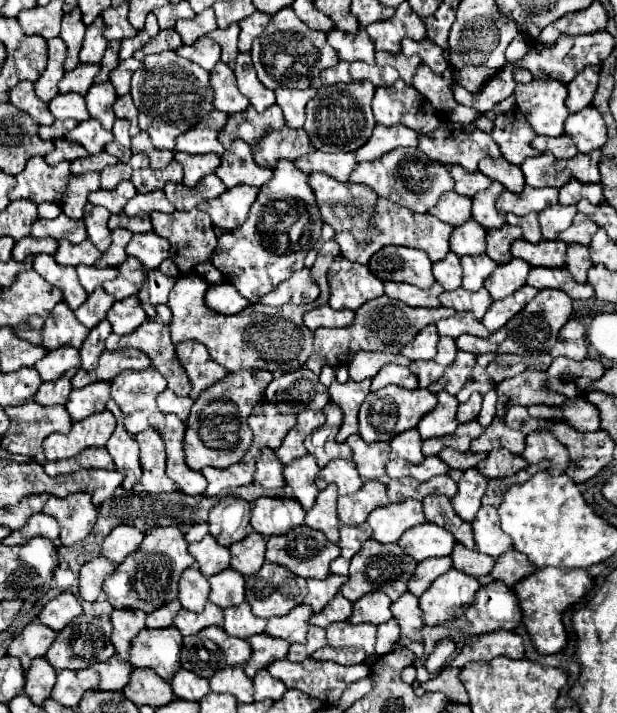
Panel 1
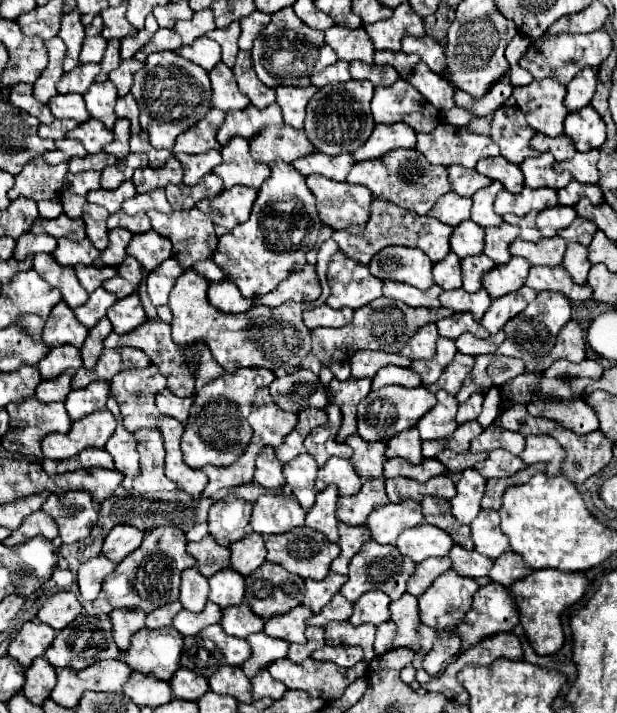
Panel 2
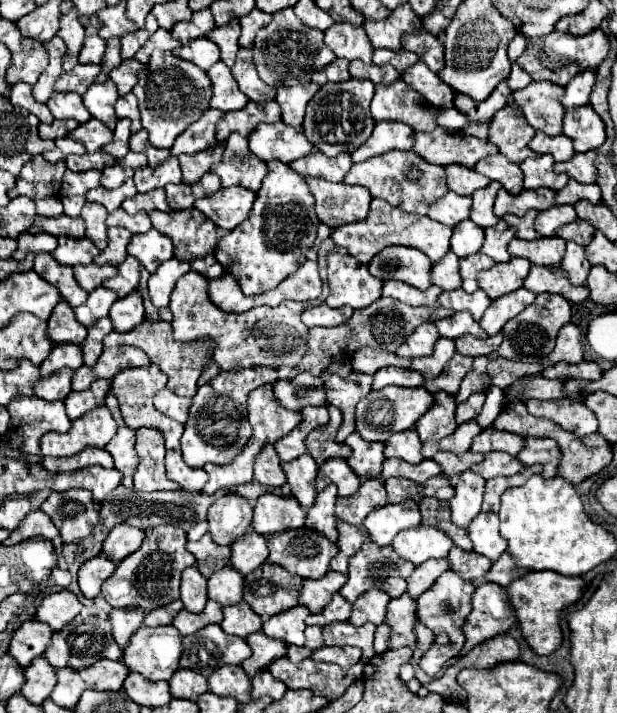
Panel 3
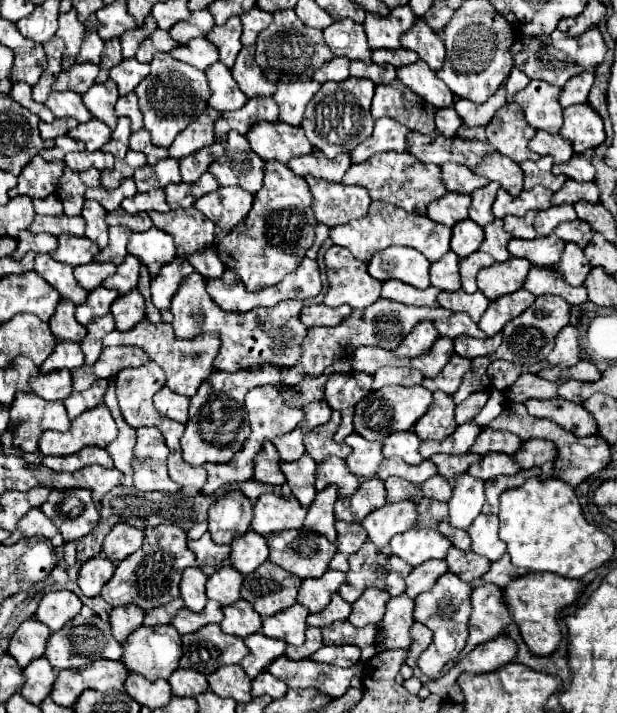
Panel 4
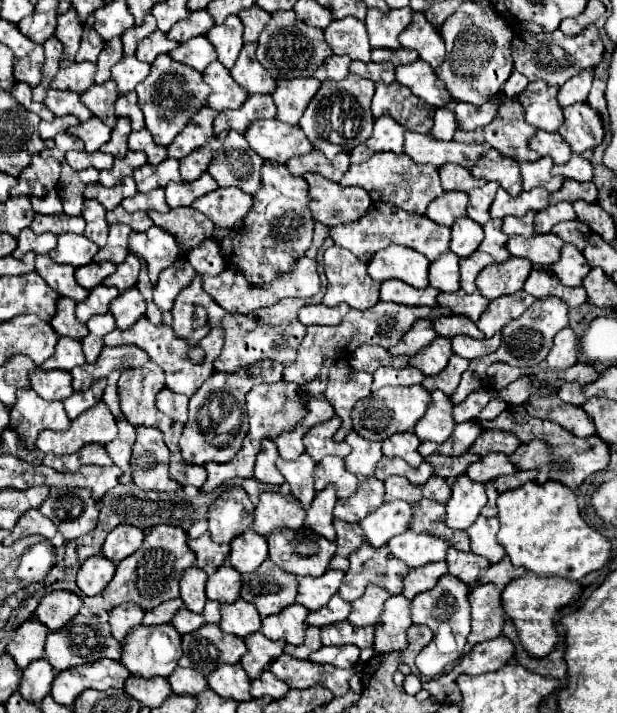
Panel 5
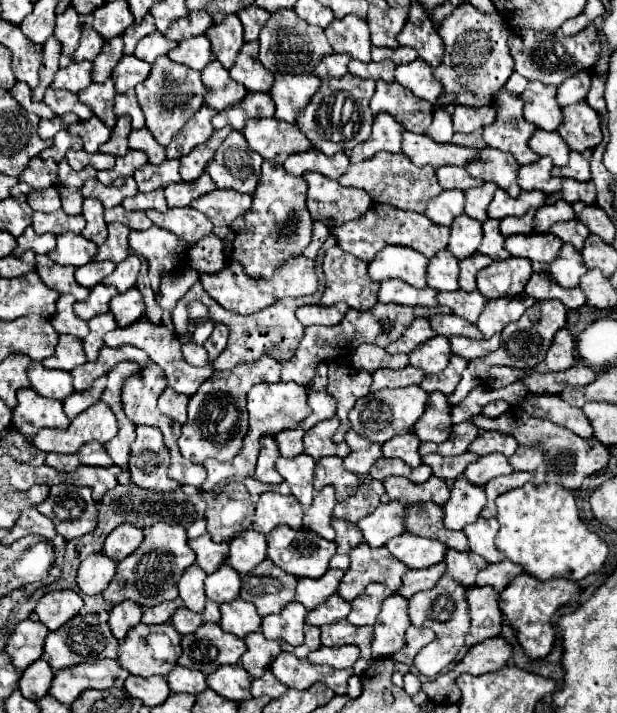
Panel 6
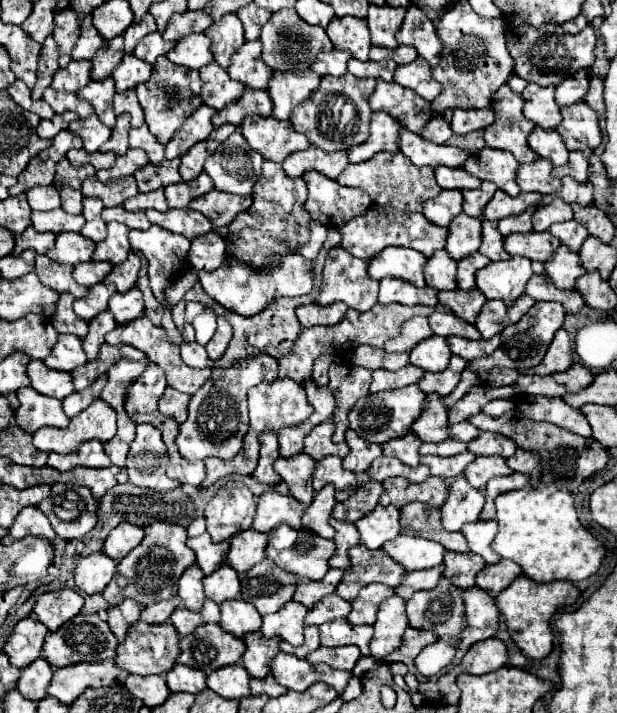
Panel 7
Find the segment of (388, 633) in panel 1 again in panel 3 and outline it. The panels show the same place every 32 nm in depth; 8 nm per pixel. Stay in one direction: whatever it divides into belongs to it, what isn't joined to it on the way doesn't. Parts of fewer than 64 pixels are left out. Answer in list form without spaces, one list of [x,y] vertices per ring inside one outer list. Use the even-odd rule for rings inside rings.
[[[384,623],[377,626],[374,639],[374,648],[376,648],[376,654],[386,652],[386,650],[390,648],[390,646],[388,646],[388,638],[390,638],[390,627]]]

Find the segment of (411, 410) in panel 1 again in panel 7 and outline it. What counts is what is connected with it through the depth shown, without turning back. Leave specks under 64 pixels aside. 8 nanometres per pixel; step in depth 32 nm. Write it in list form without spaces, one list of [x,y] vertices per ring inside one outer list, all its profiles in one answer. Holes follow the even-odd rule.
[[[410,384],[408,388],[396,388],[396,390],[384,390],[378,394],[368,394],[362,396],[350,410],[348,420],[350,420],[350,428],[364,440],[368,442],[376,442],[376,444],[384,444],[396,436],[404,436],[404,432],[410,430],[412,422],[420,416],[420,408],[426,400],[426,394],[416,386]]]

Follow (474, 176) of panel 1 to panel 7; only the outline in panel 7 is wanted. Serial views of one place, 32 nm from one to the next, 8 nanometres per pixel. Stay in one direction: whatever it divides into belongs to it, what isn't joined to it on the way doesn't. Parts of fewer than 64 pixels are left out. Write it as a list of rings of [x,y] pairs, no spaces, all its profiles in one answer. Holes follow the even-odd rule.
[[[438,166],[436,168],[436,182],[444,190],[476,188],[480,184],[480,180],[474,178],[472,174],[468,174],[464,168],[450,168],[450,166]]]

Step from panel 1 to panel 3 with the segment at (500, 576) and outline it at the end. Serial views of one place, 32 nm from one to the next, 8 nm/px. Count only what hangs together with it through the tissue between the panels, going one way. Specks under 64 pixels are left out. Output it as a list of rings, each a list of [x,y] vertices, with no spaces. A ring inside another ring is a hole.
[[[504,552],[504,554],[492,564],[492,568],[488,570],[486,580],[488,580],[488,582],[496,582],[496,584],[500,584],[500,586],[506,588],[512,580],[524,576],[526,572],[528,572],[528,570],[522,570],[520,566],[516,566],[514,560],[512,560],[512,556],[510,556],[508,552]]]

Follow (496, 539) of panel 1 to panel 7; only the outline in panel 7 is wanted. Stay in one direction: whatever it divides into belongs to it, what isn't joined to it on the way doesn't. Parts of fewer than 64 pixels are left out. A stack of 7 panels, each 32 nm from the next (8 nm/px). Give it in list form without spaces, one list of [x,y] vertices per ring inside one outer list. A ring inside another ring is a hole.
[[[478,520],[472,524],[464,524],[464,528],[460,528],[460,532],[464,534],[464,538],[470,546],[470,552],[484,558],[486,564],[496,564],[500,560],[500,556],[492,550],[492,540],[498,532],[496,520]]]

